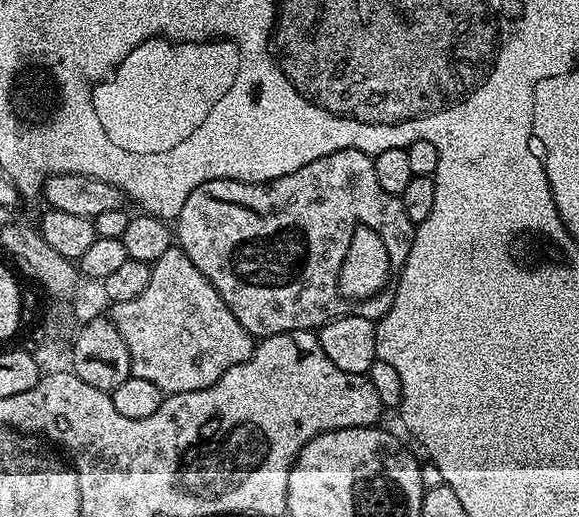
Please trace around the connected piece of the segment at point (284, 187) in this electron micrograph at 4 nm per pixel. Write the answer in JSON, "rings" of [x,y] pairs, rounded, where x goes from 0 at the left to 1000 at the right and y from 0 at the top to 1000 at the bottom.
{"rings":[[[592,286],[585,294],[572,294],[572,302],[537,309],[537,317],[523,317],[523,325],[516,325],[509,333],[496,333],[496,340],[482,340],[466,352],[415,352],[413,348],[387,344],[385,348],[364,348],[358,356],[344,356],[344,364],[337,364],[337,371],[330,371],[330,379],[323,379],[323,395],[316,395],[309,418],[302,424],[302,468],[304,474],[311,476],[314,487],[326,497],[330,511],[337,511],[337,518],[344,518],[344,526],[351,526],[351,534],[358,534],[358,542],[364,542],[371,565],[378,565],[378,573],[385,573],[385,580],[392,588],[392,596],[399,596],[406,619],[413,619],[413,627],[420,627],[420,634],[428,646],[437,648],[439,656],[466,654],[477,646],[509,642],[511,638],[546,642],[572,619],[591,615],[601,607],[656,619],[665,613],[667,603],[675,596],[679,569],[660,565],[646,569],[642,576],[625,576],[622,580],[594,576],[585,557],[585,526],[599,480],[606,480],[606,456],[617,447],[620,426],[636,433],[648,449],[655,449],[661,472],[668,472],[674,524],[691,526],[703,511],[703,495],[710,495],[717,433],[710,426],[703,426],[703,410],[696,410],[696,395],[689,387],[679,391],[680,414],[663,414],[658,408],[658,397],[663,391],[668,391],[668,377],[661,371],[661,364],[655,364],[655,348],[648,348],[642,304],[627,296],[625,290]]]}

